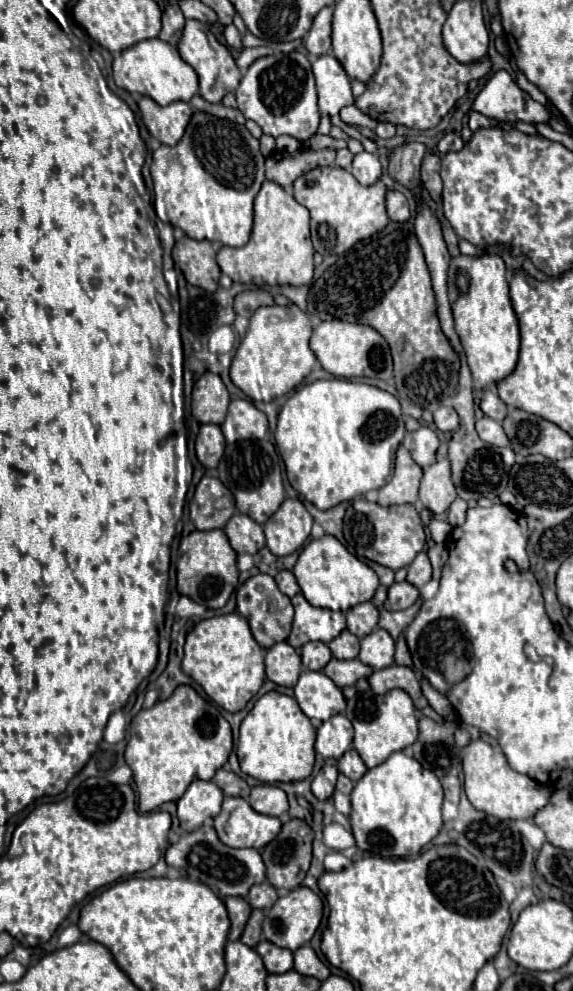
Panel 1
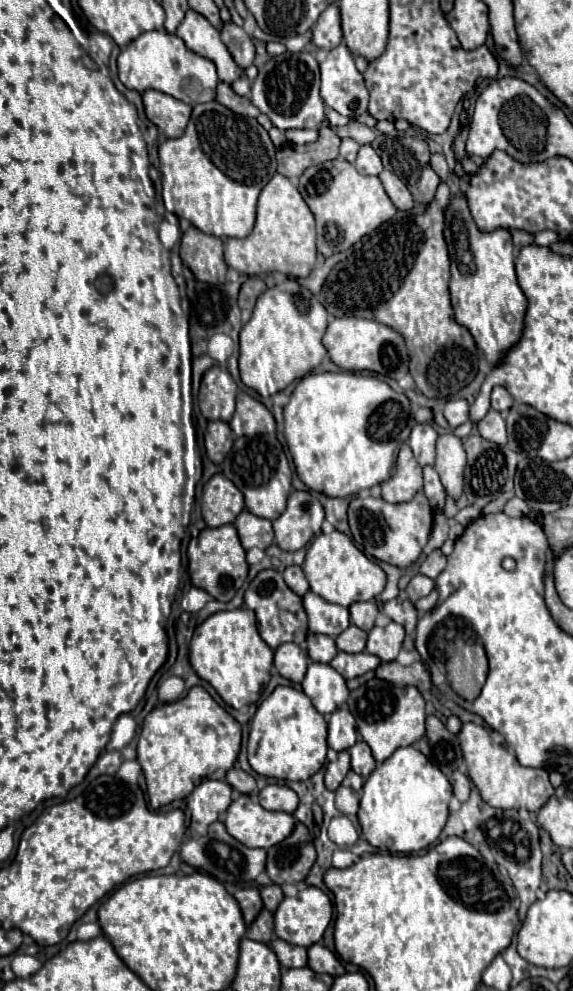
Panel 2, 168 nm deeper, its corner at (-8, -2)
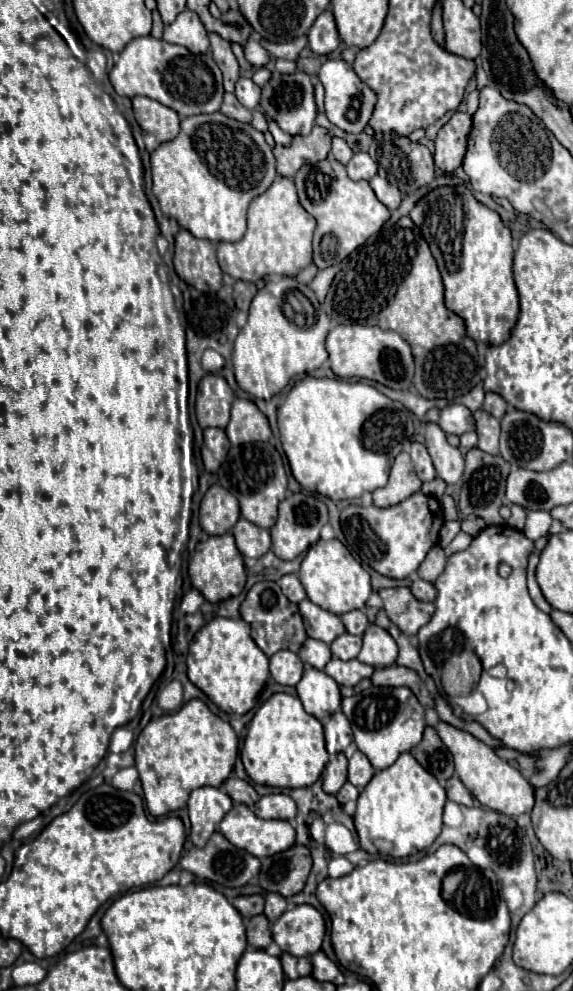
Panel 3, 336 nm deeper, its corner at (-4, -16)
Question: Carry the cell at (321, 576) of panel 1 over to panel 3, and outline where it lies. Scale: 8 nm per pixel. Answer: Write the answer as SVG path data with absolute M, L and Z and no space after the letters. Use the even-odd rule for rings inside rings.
M319 540L317 544L313 544L309 548L309 552L305 554L303 562L301 562L301 570L299 570L299 580L307 592L307 598L321 606L323 610L331 612L331 614L345 614L357 608L365 608L373 588L371 588L371 578L369 574L363 570L363 566L349 554L349 550L339 542L339 540Z

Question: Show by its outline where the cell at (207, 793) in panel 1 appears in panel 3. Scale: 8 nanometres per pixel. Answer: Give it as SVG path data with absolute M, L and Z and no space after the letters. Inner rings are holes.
M205 786L191 792L189 806L187 806L189 820L191 820L189 838L197 848L205 846L205 842L217 830L223 816L231 810L231 806L233 806L231 798L219 788Z

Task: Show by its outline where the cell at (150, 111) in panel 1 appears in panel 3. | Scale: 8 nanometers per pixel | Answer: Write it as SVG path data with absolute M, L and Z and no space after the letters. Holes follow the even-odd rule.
M135 96L133 112L135 112L135 120L139 122L139 126L145 132L153 134L157 138L157 142L173 140L179 134L179 124L181 124L179 114L175 110L159 104L157 100L151 100L145 96Z

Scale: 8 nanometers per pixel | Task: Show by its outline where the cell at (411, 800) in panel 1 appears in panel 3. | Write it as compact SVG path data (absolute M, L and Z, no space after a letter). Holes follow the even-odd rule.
M409 752L401 754L393 766L379 770L371 778L371 782L363 788L363 792L359 794L357 812L355 812L353 820L355 820L361 848L365 852L369 852L373 856L381 856L381 858L409 858L421 850L427 850L443 828L441 816L443 816L445 800L447 800L445 790L435 780L435 776L431 776Z

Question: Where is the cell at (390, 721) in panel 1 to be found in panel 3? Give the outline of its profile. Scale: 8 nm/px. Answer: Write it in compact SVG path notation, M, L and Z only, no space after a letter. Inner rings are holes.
M375 688L343 698L343 714L351 722L357 748L371 760L375 770L389 768L403 752L411 752L425 730L423 706L409 688Z

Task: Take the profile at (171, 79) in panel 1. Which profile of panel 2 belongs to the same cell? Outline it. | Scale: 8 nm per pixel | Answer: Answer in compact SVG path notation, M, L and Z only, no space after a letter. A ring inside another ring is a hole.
M163 30L143 32L133 42L129 42L117 58L117 68L119 68L119 80L127 88L137 92L145 92L153 88L171 94L189 106L213 100L219 82L215 64L209 58L195 54L185 46L185 42L179 36Z

